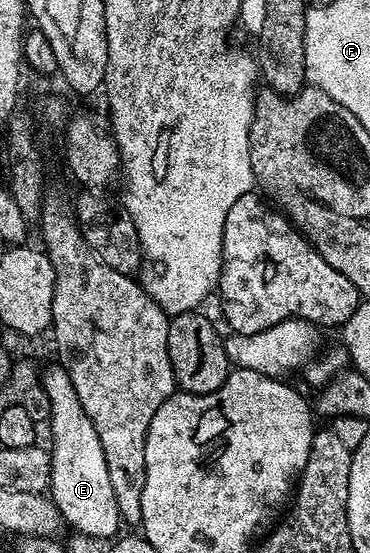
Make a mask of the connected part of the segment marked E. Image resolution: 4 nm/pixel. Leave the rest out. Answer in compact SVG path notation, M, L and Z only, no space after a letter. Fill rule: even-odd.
M60 367L45 369L43 384L47 391L47 399L51 403L51 411L47 428L53 436L51 444L51 483L47 493L61 513L66 526L78 529L85 537L118 536L123 522L119 515L119 507L115 503L115 491L111 488L111 479L107 476L107 459L103 459L103 443L99 443L99 435L95 435L95 427L91 419L87 419L87 411L83 411L83 403L79 403L79 395L75 395L75 387L71 387L71 379L67 371Z

